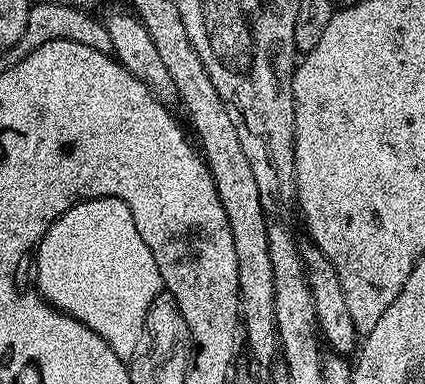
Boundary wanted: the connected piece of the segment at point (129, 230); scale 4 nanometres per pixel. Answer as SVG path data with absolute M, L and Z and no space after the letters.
M90 198L53 224L41 252L39 273L35 275L34 284L37 297L45 305L92 329L109 344L109 348L113 348L128 368L129 360L126 359L135 346L152 344L149 315L156 299L166 291L166 286L159 263L148 242L144 241L144 233L136 225L136 218L127 203L116 198Z

